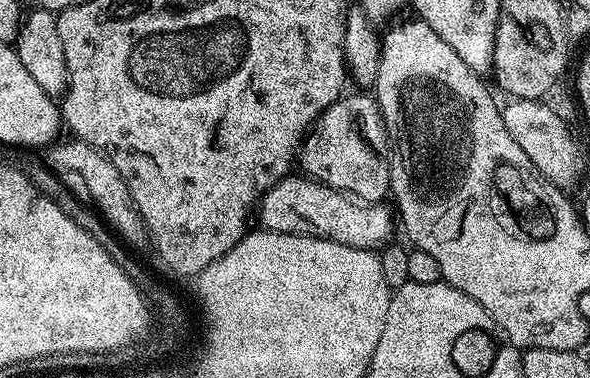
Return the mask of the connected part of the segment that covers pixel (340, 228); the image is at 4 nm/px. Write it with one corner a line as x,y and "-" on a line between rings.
304,175
293,176
282,177
276,185
261,194
255,217
261,220
262,230
325,237
329,241
343,243
349,247
377,247
390,240
389,232
392,231
393,225
389,222
389,213
384,209
384,204
375,203
364,207
319,181

